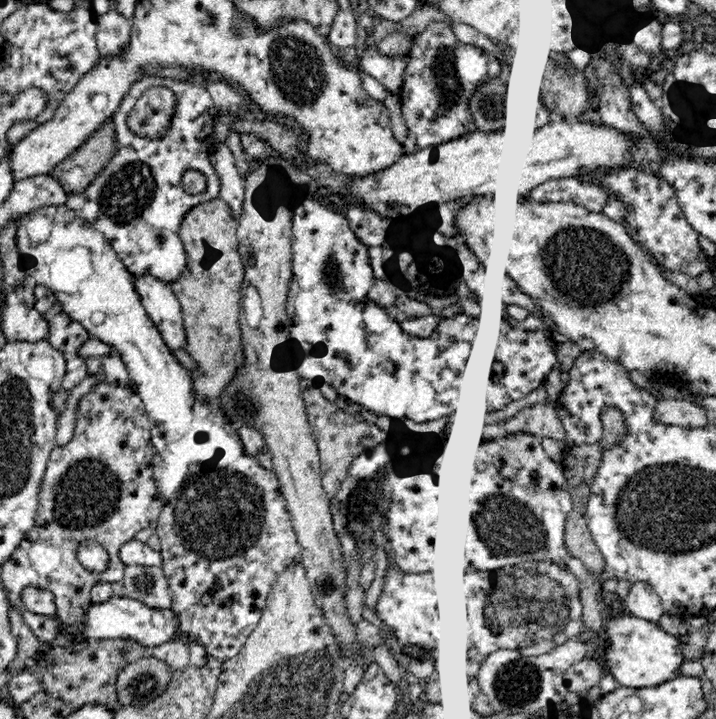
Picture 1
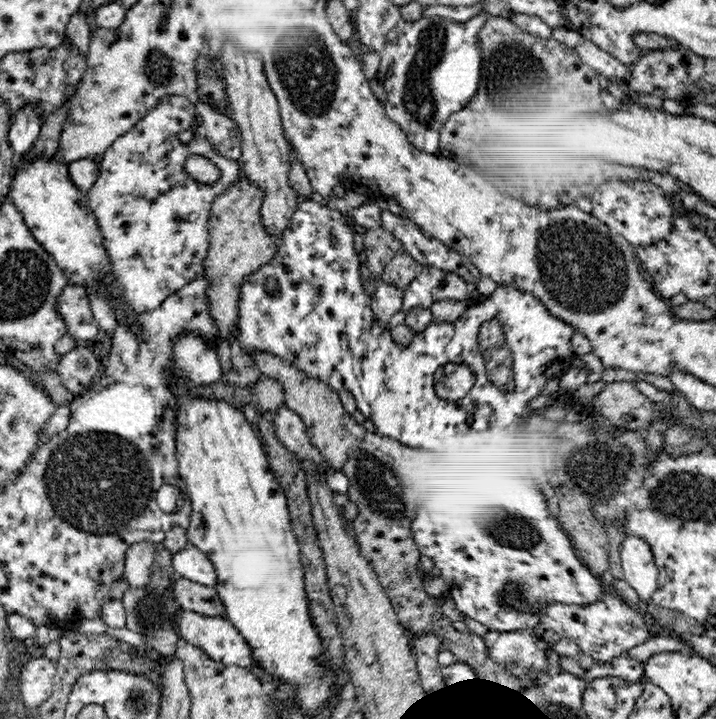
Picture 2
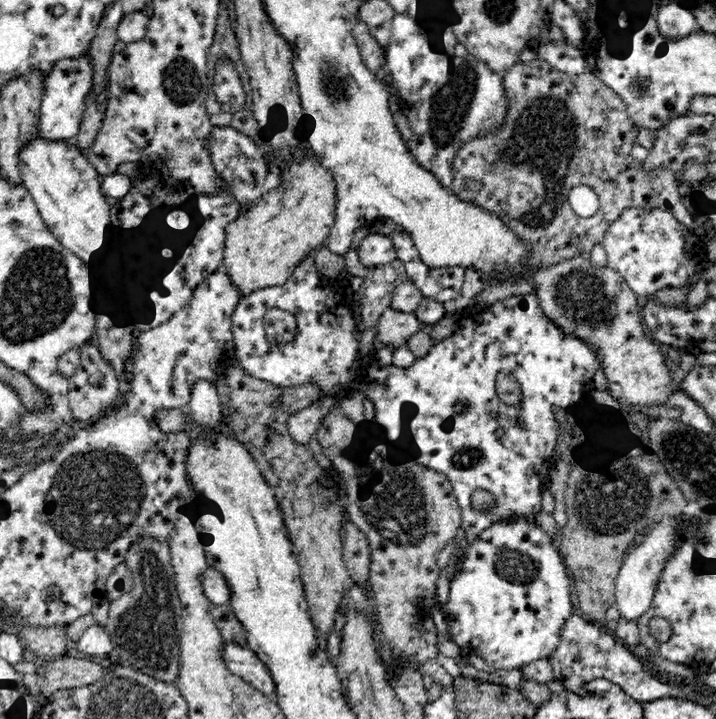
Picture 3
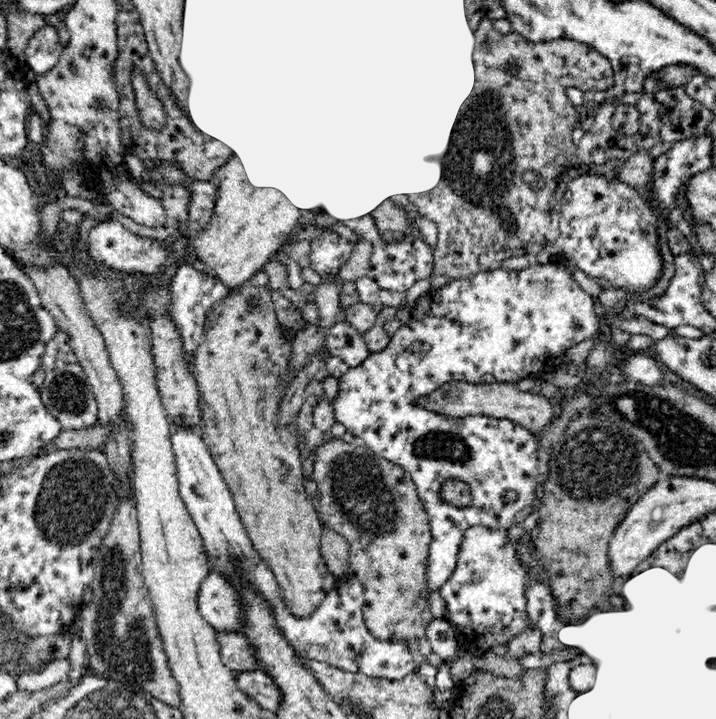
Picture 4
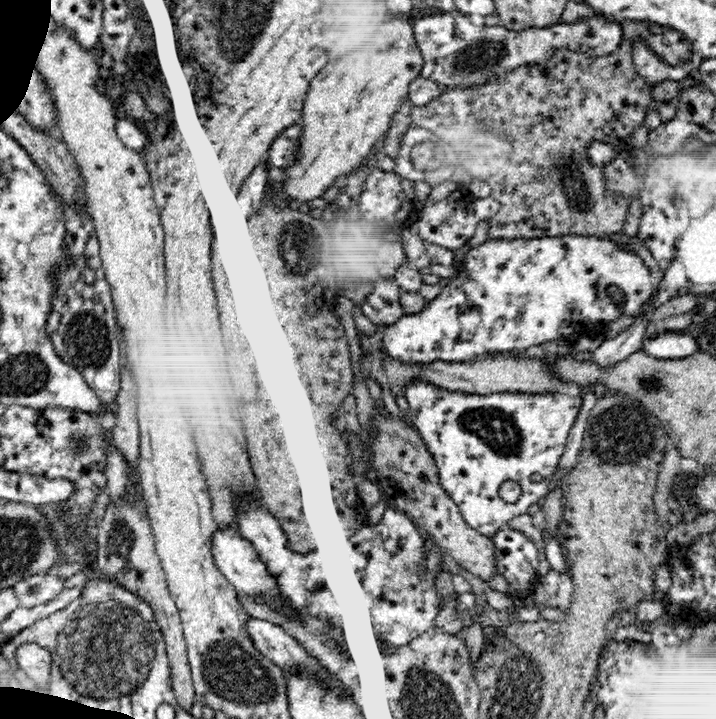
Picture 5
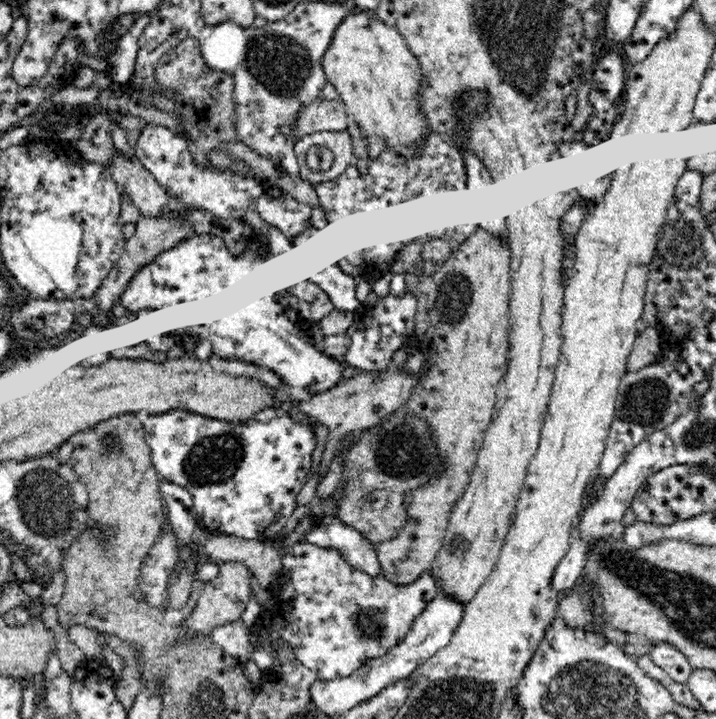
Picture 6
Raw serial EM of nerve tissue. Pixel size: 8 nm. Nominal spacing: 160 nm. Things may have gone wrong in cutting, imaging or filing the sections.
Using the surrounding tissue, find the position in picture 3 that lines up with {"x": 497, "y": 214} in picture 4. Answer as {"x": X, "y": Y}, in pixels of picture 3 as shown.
{"x": 541, "y": 231}

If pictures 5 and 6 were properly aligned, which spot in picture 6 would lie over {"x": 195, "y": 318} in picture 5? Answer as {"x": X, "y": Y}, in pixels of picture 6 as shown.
{"x": 523, "y": 368}

